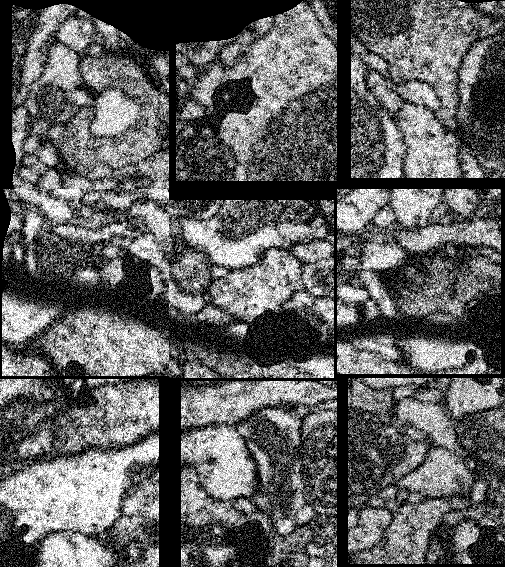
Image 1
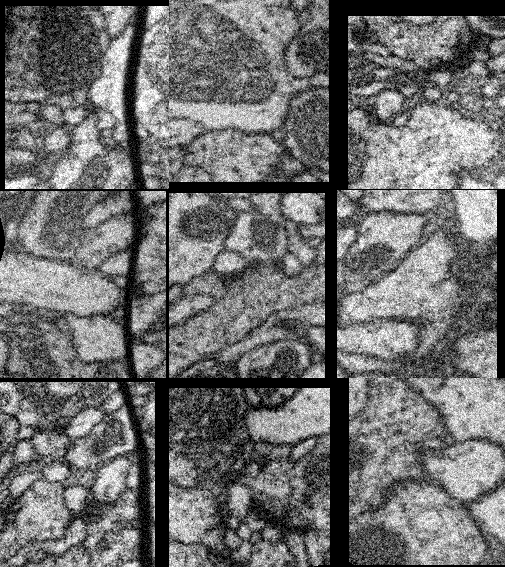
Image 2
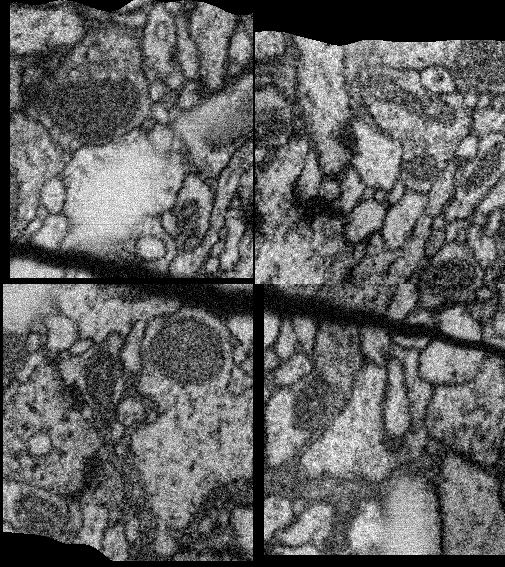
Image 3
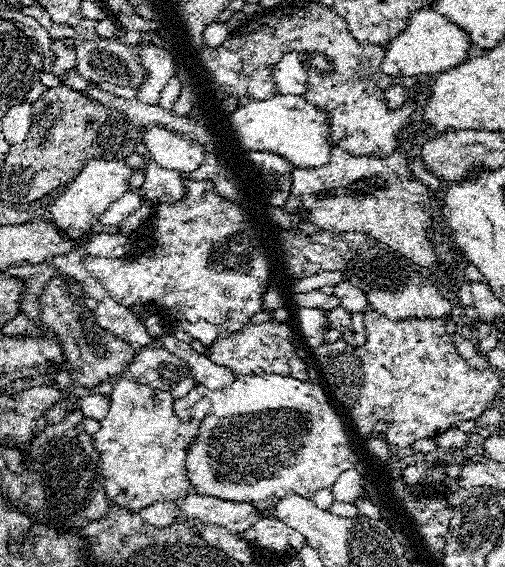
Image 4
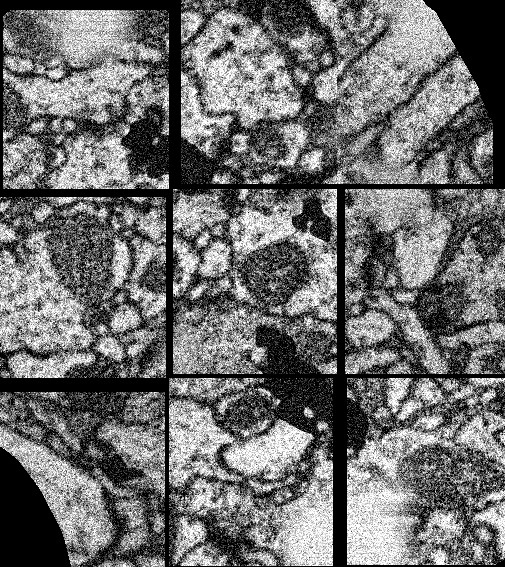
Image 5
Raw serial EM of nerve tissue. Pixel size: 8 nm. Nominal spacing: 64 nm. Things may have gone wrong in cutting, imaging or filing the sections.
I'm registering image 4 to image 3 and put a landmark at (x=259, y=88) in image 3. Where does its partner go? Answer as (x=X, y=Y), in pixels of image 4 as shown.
(x=32, y=305)

